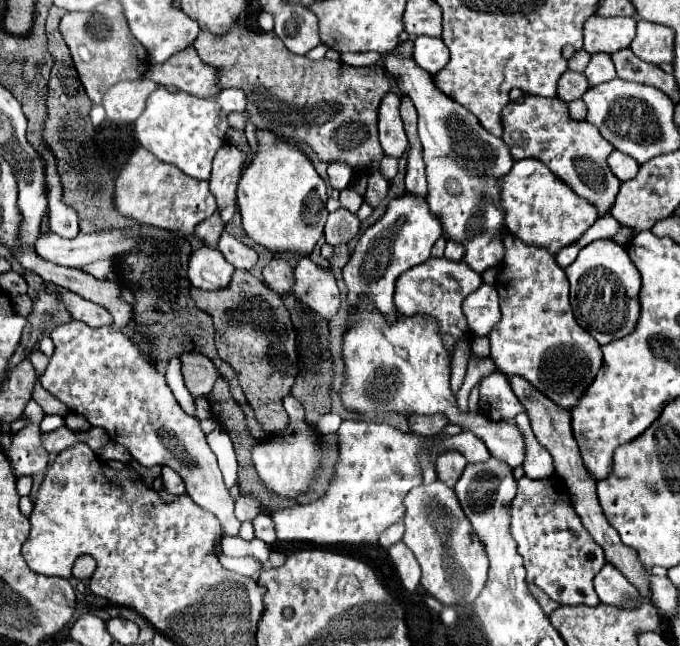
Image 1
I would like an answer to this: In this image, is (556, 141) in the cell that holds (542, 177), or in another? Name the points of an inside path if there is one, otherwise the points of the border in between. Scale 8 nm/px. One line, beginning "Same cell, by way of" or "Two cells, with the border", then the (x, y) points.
Two cells, with the border (514, 160), (535, 158), (542, 161), (579, 197), (584, 197), (587, 201), (590, 201), (590, 204), (595, 204), (598, 207), (598, 214), (600, 216)

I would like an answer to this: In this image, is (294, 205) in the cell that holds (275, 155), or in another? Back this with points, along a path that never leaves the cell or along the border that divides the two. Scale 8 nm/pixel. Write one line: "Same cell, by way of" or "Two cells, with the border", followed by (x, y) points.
Same cell, by way of (274, 176)

